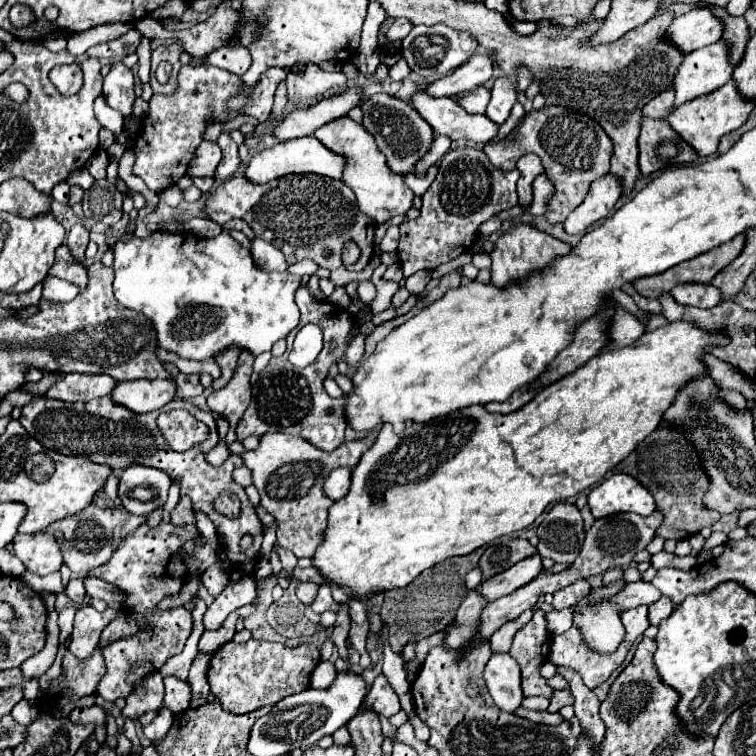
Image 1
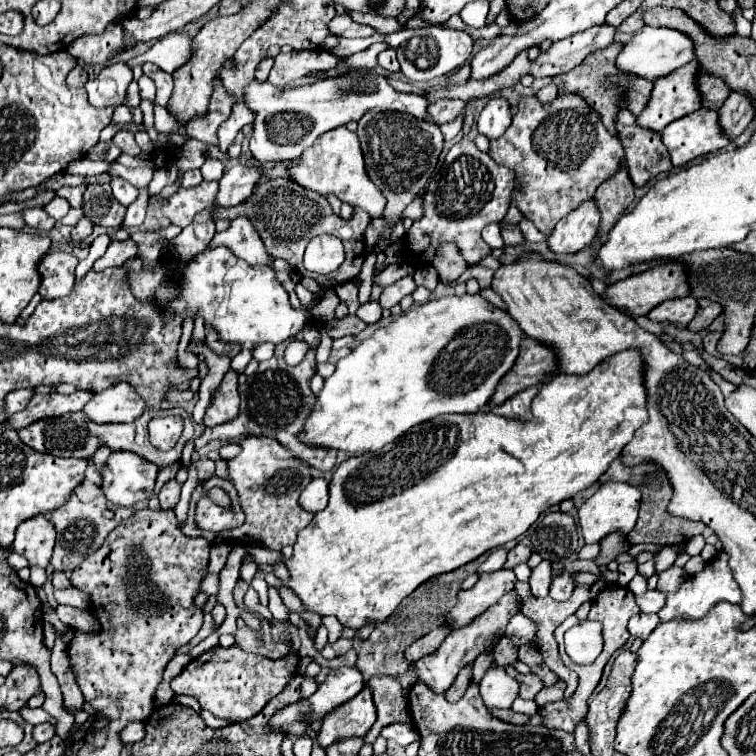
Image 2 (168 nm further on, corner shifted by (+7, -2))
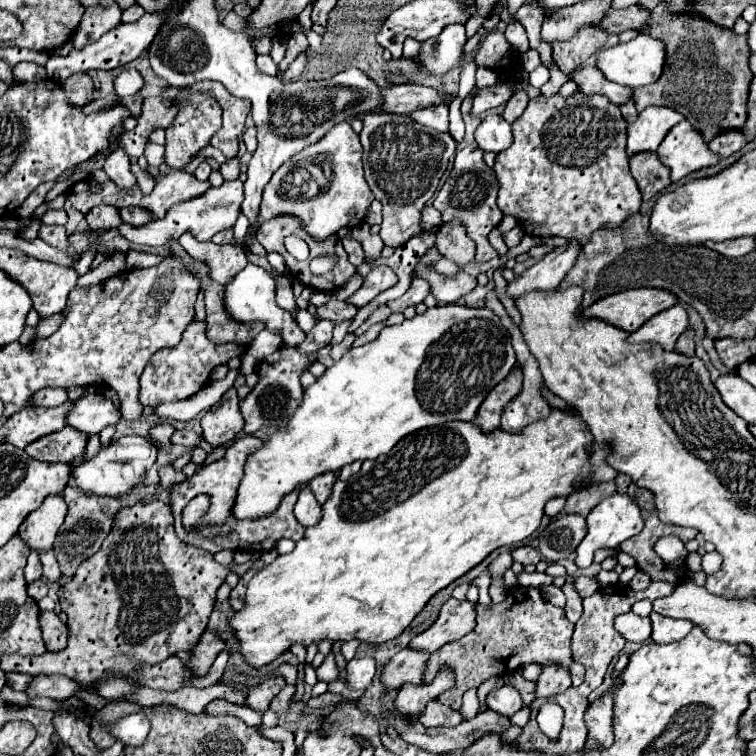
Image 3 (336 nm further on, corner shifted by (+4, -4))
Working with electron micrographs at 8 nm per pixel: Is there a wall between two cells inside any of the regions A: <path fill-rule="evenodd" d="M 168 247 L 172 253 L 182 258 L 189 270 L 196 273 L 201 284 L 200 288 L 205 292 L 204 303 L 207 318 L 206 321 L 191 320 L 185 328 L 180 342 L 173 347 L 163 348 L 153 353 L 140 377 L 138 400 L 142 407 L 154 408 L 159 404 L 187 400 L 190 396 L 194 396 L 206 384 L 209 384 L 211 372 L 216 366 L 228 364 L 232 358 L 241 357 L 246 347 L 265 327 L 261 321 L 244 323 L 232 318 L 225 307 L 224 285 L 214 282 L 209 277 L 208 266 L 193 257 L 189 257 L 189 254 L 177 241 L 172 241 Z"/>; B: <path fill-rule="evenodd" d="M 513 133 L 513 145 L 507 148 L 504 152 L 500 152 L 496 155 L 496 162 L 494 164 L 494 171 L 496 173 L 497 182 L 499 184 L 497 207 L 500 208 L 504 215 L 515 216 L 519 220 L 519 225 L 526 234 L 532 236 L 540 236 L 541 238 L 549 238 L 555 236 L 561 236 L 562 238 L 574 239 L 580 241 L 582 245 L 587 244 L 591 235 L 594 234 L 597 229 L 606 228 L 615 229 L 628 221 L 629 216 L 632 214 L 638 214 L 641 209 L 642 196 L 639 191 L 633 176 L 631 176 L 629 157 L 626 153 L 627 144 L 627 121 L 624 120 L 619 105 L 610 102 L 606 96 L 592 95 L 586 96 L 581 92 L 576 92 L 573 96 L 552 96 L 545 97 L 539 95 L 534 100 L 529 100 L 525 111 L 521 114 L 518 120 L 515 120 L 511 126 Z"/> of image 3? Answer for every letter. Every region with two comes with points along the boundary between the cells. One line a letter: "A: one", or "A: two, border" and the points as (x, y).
A: two, border (206, 321), (205, 334), (212, 341), (216, 343), (232, 341), (238, 343), (244, 349)
B: one

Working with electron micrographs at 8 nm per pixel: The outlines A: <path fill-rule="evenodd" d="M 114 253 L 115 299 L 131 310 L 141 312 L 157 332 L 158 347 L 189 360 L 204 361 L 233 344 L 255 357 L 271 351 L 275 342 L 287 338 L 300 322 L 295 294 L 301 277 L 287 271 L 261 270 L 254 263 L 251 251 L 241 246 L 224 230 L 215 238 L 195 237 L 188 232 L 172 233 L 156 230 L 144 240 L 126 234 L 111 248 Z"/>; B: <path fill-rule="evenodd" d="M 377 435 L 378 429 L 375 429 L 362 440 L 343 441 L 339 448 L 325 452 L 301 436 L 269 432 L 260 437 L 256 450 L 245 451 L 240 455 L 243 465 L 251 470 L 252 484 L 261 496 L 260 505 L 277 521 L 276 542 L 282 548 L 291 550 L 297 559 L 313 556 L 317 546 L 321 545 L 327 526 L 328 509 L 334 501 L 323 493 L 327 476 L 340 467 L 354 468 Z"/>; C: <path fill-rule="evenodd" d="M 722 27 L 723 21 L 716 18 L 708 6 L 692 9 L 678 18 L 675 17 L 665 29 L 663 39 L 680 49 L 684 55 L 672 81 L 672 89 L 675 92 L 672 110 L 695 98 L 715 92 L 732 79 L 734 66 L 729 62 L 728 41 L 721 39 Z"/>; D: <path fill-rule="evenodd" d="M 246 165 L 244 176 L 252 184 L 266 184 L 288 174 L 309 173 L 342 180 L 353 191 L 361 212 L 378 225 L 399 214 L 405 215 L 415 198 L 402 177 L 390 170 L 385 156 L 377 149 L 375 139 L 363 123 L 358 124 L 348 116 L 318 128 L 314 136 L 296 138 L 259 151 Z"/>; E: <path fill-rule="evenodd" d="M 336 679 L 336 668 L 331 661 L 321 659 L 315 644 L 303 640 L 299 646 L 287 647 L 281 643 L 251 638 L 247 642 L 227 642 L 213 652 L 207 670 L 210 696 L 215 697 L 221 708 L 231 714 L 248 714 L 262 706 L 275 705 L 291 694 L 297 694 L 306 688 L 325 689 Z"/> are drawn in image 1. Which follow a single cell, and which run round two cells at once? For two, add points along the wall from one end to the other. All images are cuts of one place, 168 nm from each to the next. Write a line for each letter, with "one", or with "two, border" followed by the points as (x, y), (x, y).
A: one
B: one
C: two, border (720, 39), (702, 47), (684, 55)
D: two, border (313, 136), (344, 159), (342, 179)
E: two, border (321, 659), (309, 676), (308, 684), (310, 686)

